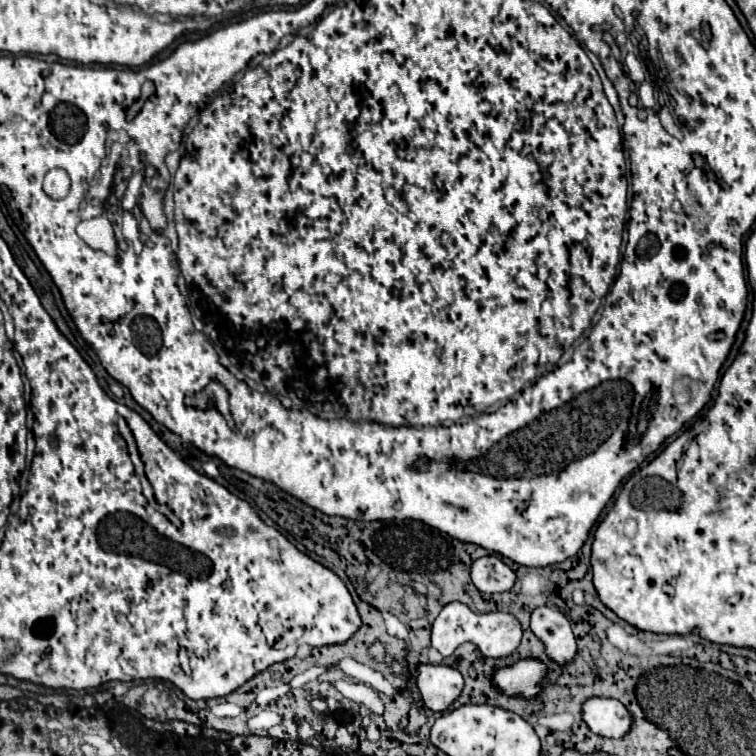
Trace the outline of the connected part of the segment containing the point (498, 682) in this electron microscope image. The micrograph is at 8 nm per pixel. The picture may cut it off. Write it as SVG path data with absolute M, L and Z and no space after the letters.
M520 660L510 668L494 672L492 682L508 696L536 696L540 692L538 682L546 676L546 668L540 660Z

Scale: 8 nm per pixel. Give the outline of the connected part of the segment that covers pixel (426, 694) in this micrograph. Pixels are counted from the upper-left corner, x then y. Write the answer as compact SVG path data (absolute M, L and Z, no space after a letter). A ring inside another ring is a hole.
M416 664L416 686L424 704L434 710L446 710L460 694L464 682L462 674L444 664Z

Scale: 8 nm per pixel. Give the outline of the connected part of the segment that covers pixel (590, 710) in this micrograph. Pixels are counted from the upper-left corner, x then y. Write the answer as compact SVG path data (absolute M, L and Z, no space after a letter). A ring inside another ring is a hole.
M604 696L588 698L582 704L582 720L594 734L606 738L622 738L622 734L630 730L630 722L632 722L622 702Z

